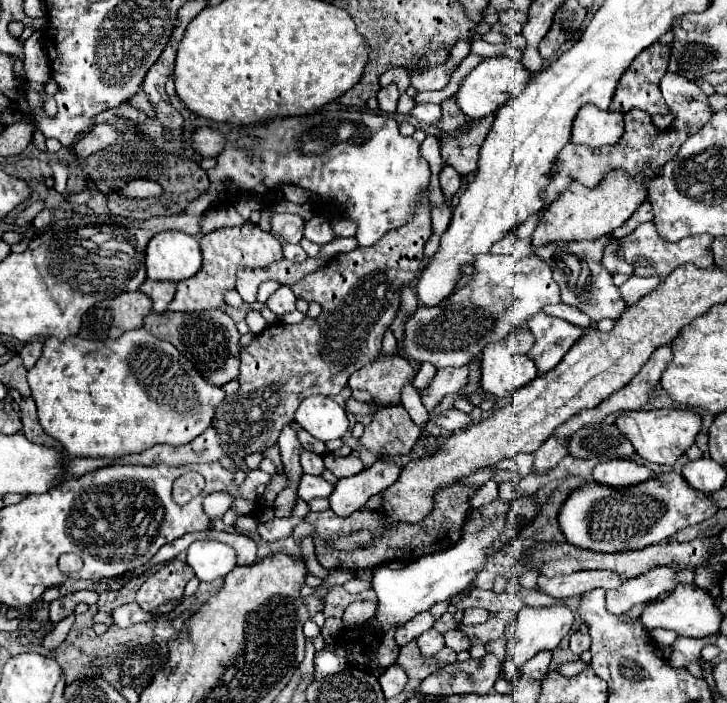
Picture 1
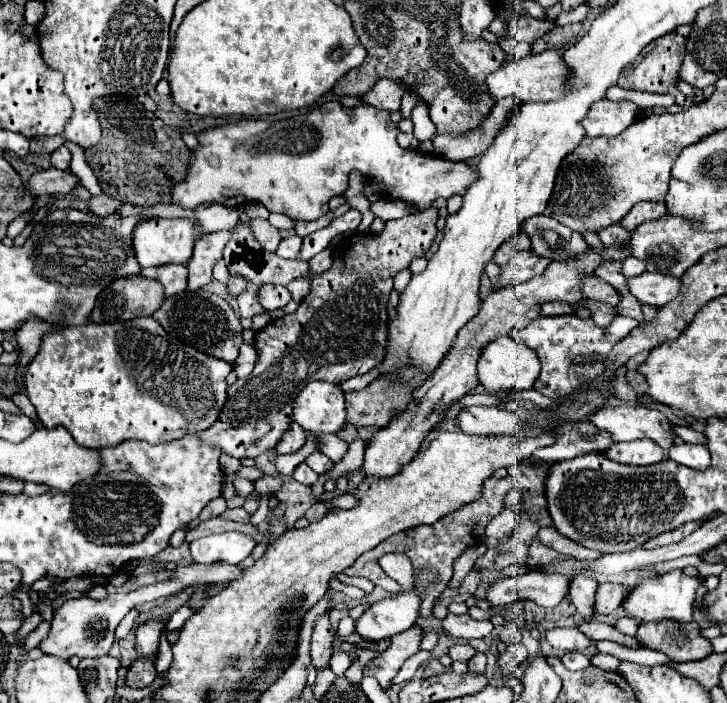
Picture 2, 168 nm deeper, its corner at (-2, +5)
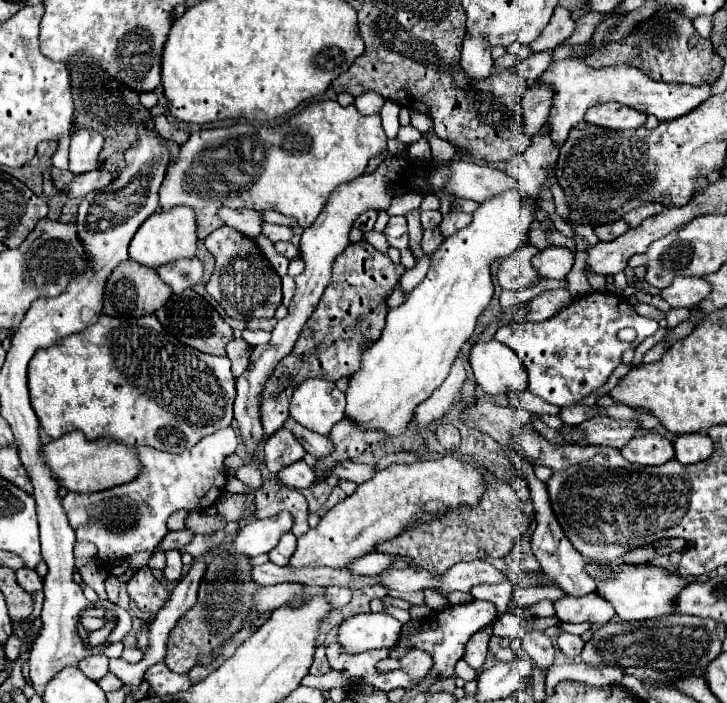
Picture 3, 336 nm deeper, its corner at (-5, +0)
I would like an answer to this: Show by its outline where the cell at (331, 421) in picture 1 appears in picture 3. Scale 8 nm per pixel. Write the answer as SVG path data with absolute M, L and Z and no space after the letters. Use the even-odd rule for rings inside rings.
M306 379L292 395L290 415L306 429L328 435L330 429L344 419L344 407L346 397L332 381Z

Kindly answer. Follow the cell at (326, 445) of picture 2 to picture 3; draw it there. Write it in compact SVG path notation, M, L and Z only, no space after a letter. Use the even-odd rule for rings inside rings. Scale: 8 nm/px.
M286 421L286 427L290 427L290 431L294 433L294 437L300 441L300 445L304 447L306 453L314 455L314 457L326 457L330 451L332 451L332 443L326 435L320 435L320 433L314 433L314 431L308 431L306 427L302 427L300 423L294 423L292 421Z

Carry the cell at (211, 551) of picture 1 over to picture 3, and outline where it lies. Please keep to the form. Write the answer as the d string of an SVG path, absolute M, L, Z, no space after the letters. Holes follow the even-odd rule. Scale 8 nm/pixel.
M286 511L244 525L238 537L234 539L234 555L256 557L260 553L270 553L280 541L280 537L292 529L292 525L294 517Z

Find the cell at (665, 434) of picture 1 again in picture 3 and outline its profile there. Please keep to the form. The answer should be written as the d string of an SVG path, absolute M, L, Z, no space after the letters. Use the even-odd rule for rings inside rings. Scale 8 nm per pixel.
M594 417L590 421L576 425L574 429L582 431L586 435L584 443L620 449L626 445L626 441L632 439L632 433L638 427L640 425L636 421L616 421L610 417Z

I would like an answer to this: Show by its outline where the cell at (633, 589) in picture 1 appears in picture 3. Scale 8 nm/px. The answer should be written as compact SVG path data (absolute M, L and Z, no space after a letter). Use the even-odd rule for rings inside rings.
M596 593L584 597L564 597L554 603L556 615L564 623L590 623L591 630L595 631L600 626L606 625L616 613L602 597Z

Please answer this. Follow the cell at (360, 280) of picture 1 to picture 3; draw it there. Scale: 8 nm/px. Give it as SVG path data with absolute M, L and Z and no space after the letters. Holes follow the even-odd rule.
M366 239L350 243L334 259L330 285L326 287L316 311L304 325L292 353L288 353L288 357L278 363L264 387L262 425L266 437L276 433L286 423L292 393L304 379L320 377L338 381L342 377L350 377L358 369L362 351L382 335L388 313L386 299L392 295L404 271L404 265L394 265L388 255L376 251Z

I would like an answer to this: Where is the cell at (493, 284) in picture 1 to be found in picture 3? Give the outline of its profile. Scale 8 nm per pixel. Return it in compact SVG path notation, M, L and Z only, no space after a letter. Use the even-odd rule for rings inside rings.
M554 245L540 251L532 259L532 265L544 279L564 279L574 265L574 253L568 247Z

